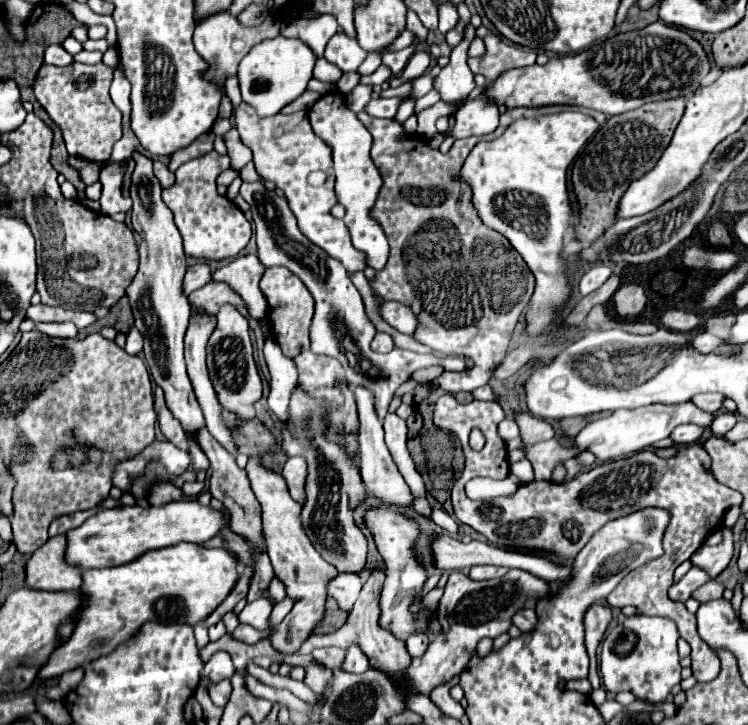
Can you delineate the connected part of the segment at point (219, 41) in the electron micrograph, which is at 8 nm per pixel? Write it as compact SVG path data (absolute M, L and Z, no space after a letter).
M220 12L218 16L210 16L210 20L202 20L202 24L198 24L194 30L196 52L208 64L208 68L202 72L202 76L206 76L206 80L210 80L218 88L222 88L222 94L226 94L224 82L228 76L236 76L242 56L246 56L250 52L250 48L254 44L258 44L260 40L274 38L278 34L280 34L280 20L274 16L268 16L260 26L244 26L244 24L240 24L240 20L236 20L228 12Z

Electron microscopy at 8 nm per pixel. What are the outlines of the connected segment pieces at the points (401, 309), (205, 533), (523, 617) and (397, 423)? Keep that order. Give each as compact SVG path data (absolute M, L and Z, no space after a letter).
M380 302L378 314L384 322L388 322L392 328L396 328L402 334L412 334L416 328L416 316L400 302Z
M184 498L164 506L116 506L100 508L98 514L90 516L82 526L66 532L66 562L80 570L86 568L110 568L128 564L146 550L166 548L180 542L206 542L214 538L228 518L210 506L200 506L196 500Z
M522 608L522 610L518 610L518 612L512 616L512 622L514 622L514 626L518 626L522 632L528 632L528 630L532 630L534 624L536 624L536 614L534 614L532 608Z
M390 414L388 418L384 418L384 432L386 432L386 446L388 446L394 462L398 464L398 470L404 476L406 484L410 486L410 490L416 496L414 510L418 514L430 518L430 504L426 500L422 476L416 472L414 462L412 462L412 456L410 456L410 452L406 448L406 440L408 440L406 422L402 418L398 418L396 414Z

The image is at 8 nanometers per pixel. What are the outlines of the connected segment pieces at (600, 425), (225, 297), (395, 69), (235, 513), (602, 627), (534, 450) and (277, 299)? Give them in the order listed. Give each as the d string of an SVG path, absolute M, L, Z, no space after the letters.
M682 402L682 404L650 404L650 406L642 406L636 410L614 410L609 416L601 417L594 422L588 422L576 436L576 446L580 450L590 450L598 460L620 460L626 456L632 456L636 452L646 450L648 446L652 446L654 442L668 438L672 428L678 424L698 424L698 426L710 426L710 422L714 420L712 414L702 412L700 408L694 408L694 404Z
M208 282L200 290L188 294L188 304L192 310L202 310L206 316L214 316L222 304L234 304L238 308L244 308L244 302L238 294L234 294L226 284Z
M416 36L416 38L414 38L414 44L410 44L408 48L404 48L404 50L400 50L400 52L388 52L388 54L384 54L384 56L382 56L382 64L386 64L386 66L392 70L392 74L400 74L400 72L404 70L406 62L410 60L410 56L416 52L418 42L420 42L420 38Z
M200 428L194 432L194 442L198 442L198 446L202 448L202 452L206 454L208 462L210 462L210 494L214 498L218 498L228 510L230 510L230 516L232 516L232 530L246 536L246 540L254 546L258 546L260 550L266 550L264 546L264 538L262 538L262 520L260 520L260 504L250 488L250 482L248 482L248 476L246 476L246 470L238 468L234 456L230 456L212 436L206 428Z
M594 604L592 608L588 608L586 616L584 616L584 626L586 626L586 650L590 656L590 672L588 672L588 680L592 684L592 688L600 688L600 675L598 670L597 648L606 632L606 626L612 618L612 612L608 606L604 604Z
M546 440L546 442L538 442L530 448L526 448L526 458L532 462L534 466L534 474L536 480L552 480L552 472L558 464L562 464L564 460L572 458L576 452L580 452L578 448L564 448L558 444L558 440Z
M274 266L268 268L260 280L260 290L266 296L268 302L268 320L272 326L274 340L282 348L284 356L292 358L298 356L298 352L310 348L310 322L314 316L314 298L310 296L308 288L302 284L298 276L294 276L288 268Z

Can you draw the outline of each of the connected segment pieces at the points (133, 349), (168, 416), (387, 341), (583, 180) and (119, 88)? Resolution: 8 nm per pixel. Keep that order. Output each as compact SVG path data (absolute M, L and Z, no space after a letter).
M132 328L132 330L128 332L124 352L128 352L128 354L138 354L138 352L142 352L142 334L140 334L136 328Z
M162 388L154 390L154 410L158 412L158 422L160 422L160 430L166 436L166 440L170 440L174 446L178 446L180 450L187 451L189 448L186 434L180 426L178 420L174 420L172 412L168 410L168 406L164 404L164 392Z
M376 332L374 340L372 340L372 350L374 352L390 352L394 348L392 338L386 332Z
M670 98L664 102L648 102L638 110L630 110L618 116L612 116L590 142L580 150L572 162L570 182L578 204L580 222L574 226L576 240L590 240L590 244L604 232L606 226L614 222L614 208L630 184L630 180L648 172L658 156L664 152L674 128L678 126L686 108L686 98Z
M116 70L114 74L114 80L112 80L112 100L114 104L124 112L124 130L130 132L126 126L128 126L128 112L130 112L130 100L128 100L128 94L130 94L130 82L122 76L120 70Z

